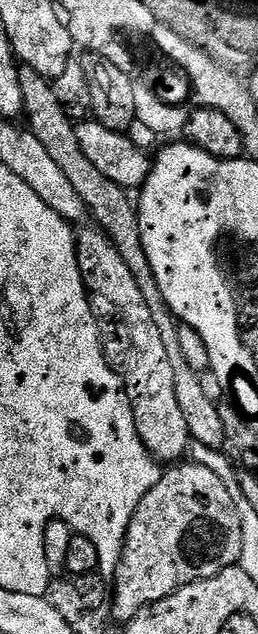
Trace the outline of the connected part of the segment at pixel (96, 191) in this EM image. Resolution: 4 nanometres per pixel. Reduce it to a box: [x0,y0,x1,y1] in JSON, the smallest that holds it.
[20,68,226,448]

